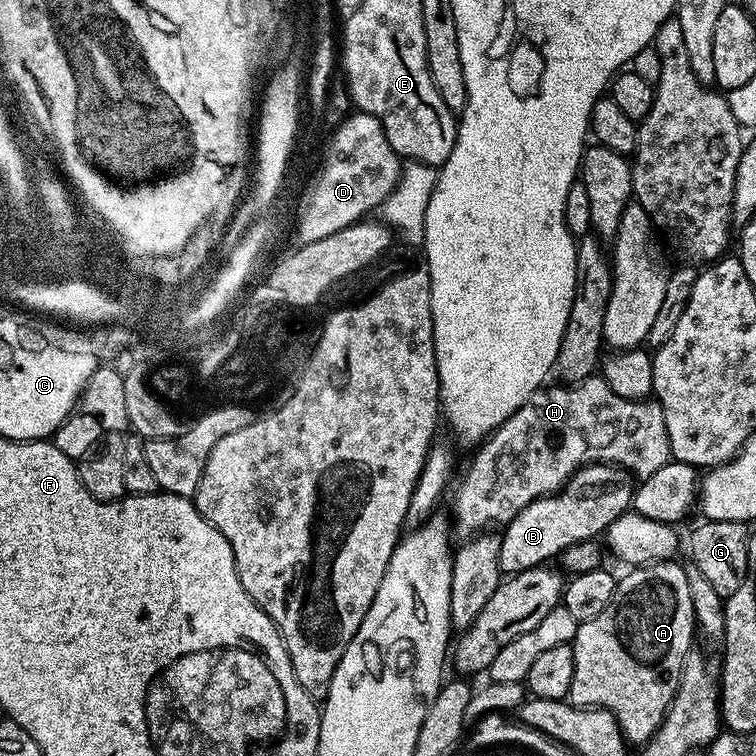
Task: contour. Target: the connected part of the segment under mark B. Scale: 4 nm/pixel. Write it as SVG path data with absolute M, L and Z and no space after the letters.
M588 464L579 468L564 487L550 496L543 496L540 500L530 502L519 512L513 520L503 525L500 536L500 570L504 574L525 572L531 568L538 568L552 562L552 559L563 557L564 551L583 540L596 540L603 537L606 530L625 512L629 511L634 491L634 477L624 468L617 468L615 464Z

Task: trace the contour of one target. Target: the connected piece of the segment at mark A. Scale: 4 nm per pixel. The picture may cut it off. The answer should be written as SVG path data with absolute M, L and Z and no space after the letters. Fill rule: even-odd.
M675 559L633 567L617 579L614 598L594 618L583 621L572 640L574 678L567 699L580 708L604 708L614 714L629 745L644 746L659 730L678 690L684 660L693 651L692 632L697 627L685 565Z

